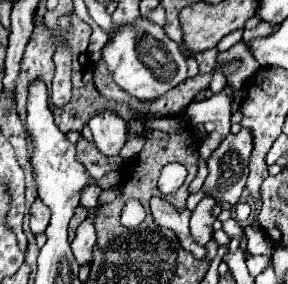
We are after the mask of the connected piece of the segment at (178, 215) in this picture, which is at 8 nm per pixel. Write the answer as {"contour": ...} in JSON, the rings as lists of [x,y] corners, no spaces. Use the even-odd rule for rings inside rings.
{"contour":[[[154,196],[150,200],[150,210],[152,210],[152,216],[154,216],[154,222],[158,226],[164,226],[164,228],[170,228],[176,232],[180,244],[184,250],[192,252],[196,258],[204,258],[206,256],[206,248],[204,246],[198,246],[192,236],[190,236],[190,230],[188,230],[188,222],[190,222],[190,210],[178,210],[174,208],[170,202],[166,202],[164,198],[158,198]]]}

